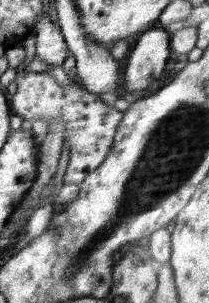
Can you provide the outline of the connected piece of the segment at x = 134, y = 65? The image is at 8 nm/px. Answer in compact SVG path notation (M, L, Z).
M150 27L142 34L129 56L124 83L127 92L145 92L165 74L175 54L172 36L164 27Z

